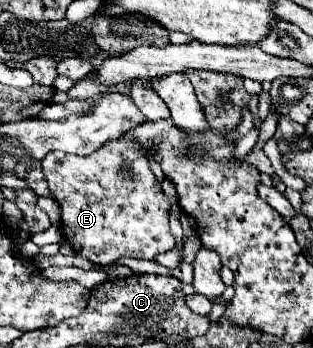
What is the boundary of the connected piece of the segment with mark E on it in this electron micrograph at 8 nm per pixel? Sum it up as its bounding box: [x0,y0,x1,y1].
[42,135,176,265]

